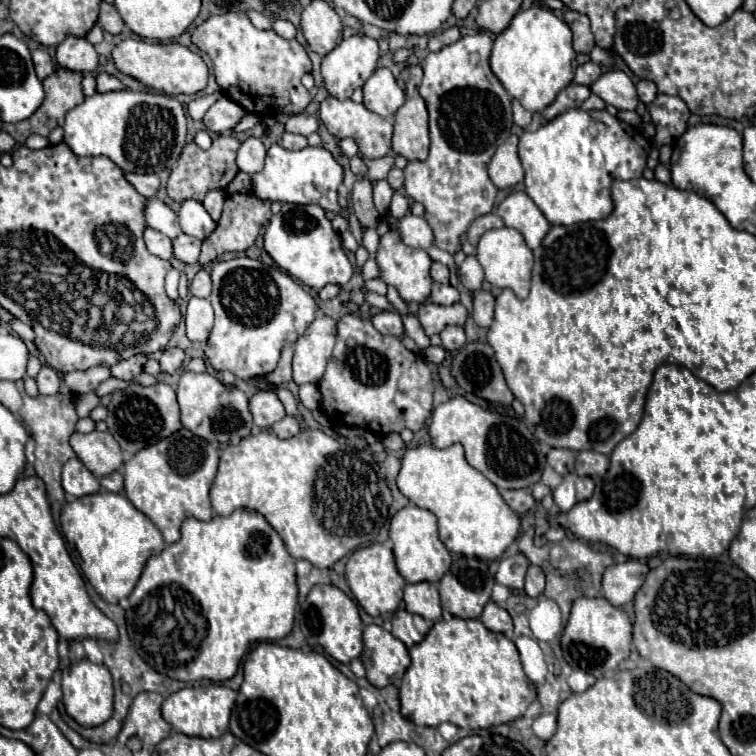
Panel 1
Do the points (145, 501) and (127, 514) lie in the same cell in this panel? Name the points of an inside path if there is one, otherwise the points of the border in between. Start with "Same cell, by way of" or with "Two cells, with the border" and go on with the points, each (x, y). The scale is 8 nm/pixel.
Two cells, with the border (123, 493), (142, 514), (145, 514), (154, 522), (164, 537), (165, 545)

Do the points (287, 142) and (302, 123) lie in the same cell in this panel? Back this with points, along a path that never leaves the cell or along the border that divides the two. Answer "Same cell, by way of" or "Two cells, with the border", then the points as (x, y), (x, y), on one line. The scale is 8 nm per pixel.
Two cells, with the border (285, 132), (290, 132), (291, 134), (300, 134), (301, 136), (306, 136), (307, 138)

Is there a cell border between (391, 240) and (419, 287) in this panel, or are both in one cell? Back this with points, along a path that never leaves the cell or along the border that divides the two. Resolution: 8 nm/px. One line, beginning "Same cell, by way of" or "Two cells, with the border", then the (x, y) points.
Same cell, by way of (421, 284)

